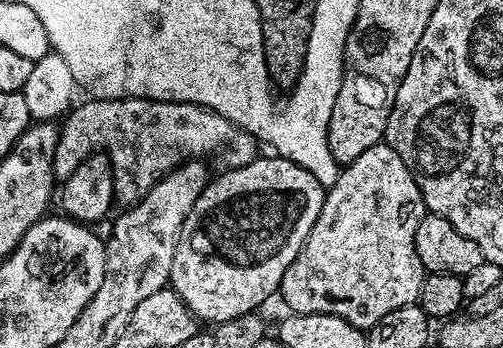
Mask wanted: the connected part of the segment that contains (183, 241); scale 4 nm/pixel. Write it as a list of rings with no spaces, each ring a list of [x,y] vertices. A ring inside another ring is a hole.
[[[268,154],[262,160],[257,158],[250,159],[249,163],[240,166],[233,166],[230,172],[225,172],[222,176],[214,175],[206,184],[205,189],[199,194],[199,198],[195,202],[195,206],[191,206],[191,210],[187,214],[187,218],[181,227],[181,233],[177,239],[175,246],[175,258],[171,262],[171,274],[169,275],[169,284],[177,291],[179,298],[183,298],[183,302],[197,317],[198,321],[207,323],[209,326],[216,326],[227,322],[231,318],[239,318],[239,314],[247,314],[248,312],[258,311],[262,306],[261,303],[268,298],[269,295],[276,293],[281,287],[281,279],[287,270],[287,266],[291,266],[291,262],[295,262],[295,258],[299,254],[299,250],[303,246],[303,242],[307,238],[307,234],[311,234],[311,226],[315,226],[315,218],[319,218],[319,214],[323,210],[323,202],[325,201],[326,189],[317,181],[315,174],[311,174],[307,170],[303,170],[303,166],[299,166],[295,162],[285,159],[284,156],[276,154]]]

